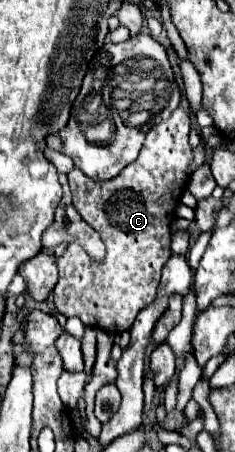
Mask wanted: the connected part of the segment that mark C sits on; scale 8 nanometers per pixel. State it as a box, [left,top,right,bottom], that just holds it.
[53,106,193,336]

